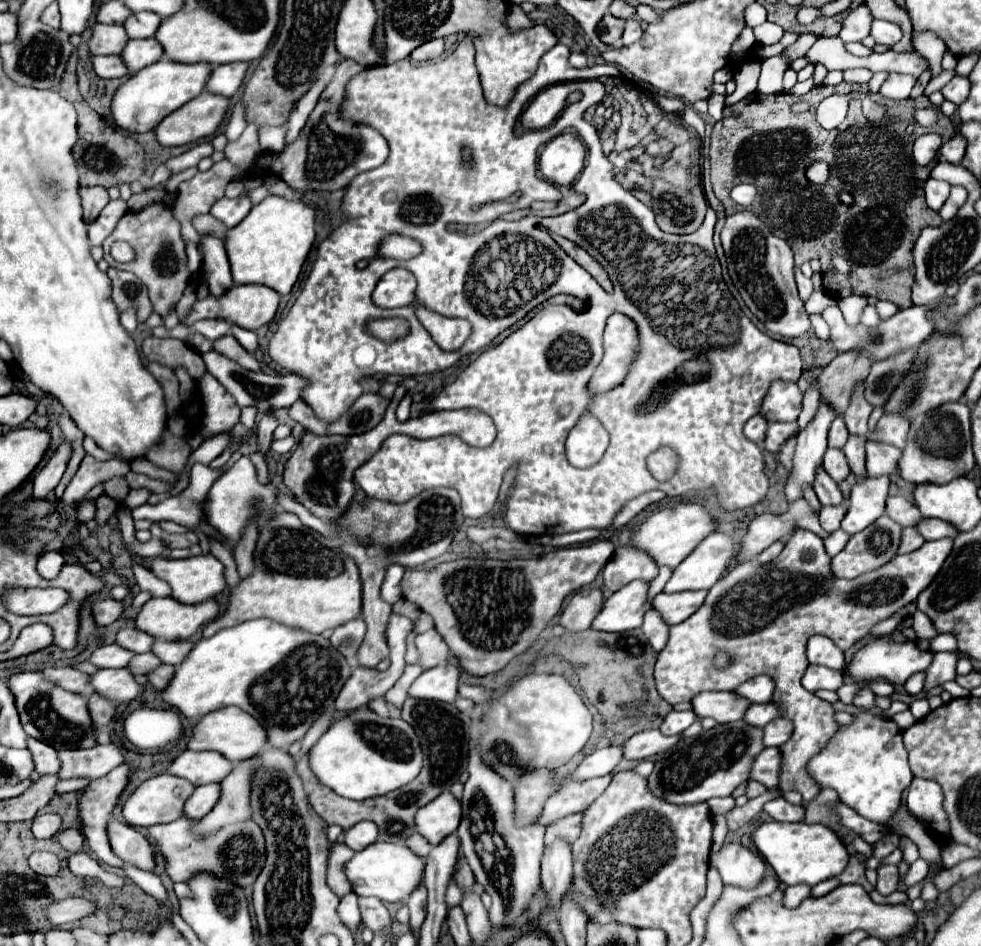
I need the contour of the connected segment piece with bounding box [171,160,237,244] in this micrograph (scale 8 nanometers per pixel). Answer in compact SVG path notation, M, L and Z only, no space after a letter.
M221 160L213 164L207 172L197 172L191 180L181 184L181 198L177 190L175 204L171 206L173 216L181 222L181 236L189 244L199 244L199 238L195 238L195 228L191 220L197 214L207 214L211 206L223 198L223 192L227 184L231 182L233 174L233 164L229 160Z

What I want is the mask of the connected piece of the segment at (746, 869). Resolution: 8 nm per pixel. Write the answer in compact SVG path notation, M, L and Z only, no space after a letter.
M741 844L723 846L713 858L713 866L719 870L723 884L747 890L757 888L767 876L767 866L763 858Z

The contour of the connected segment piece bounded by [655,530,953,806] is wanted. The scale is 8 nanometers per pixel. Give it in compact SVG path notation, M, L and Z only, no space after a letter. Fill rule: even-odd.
M795 530L783 552L779 554L777 560L769 564L759 564L755 558L749 562L741 562L735 568L731 568L729 574L725 574L717 584L709 590L707 600L703 606L685 622L671 626L669 630L669 642L667 646L659 652L657 666L655 666L655 682L659 694L669 702L669 704L679 704L679 702L691 702L693 696L705 690L735 690L739 684L759 676L767 674L775 680L775 694L773 702L783 710L783 718L789 718L795 726L793 736L789 742L781 746L781 754L785 754L785 766L781 768L781 782L779 788L781 792L795 790L803 796L803 806L807 806L817 794L819 786L809 778L805 770L805 762L829 738L837 732L837 722L833 720L833 706L821 698L817 698L813 692L805 690L801 686L801 676L805 674L809 660L805 654L805 642L813 634L825 634L829 636L841 650L849 650L857 640L869 636L871 628L879 624L881 620L889 618L895 614L899 608L903 608L909 602L915 602L919 592L929 586L929 582L935 578L939 568L943 566L945 558L949 556L953 548L953 538L941 538L941 540L931 540L925 542L921 548L909 552L909 554L897 554L891 558L891 562L883 564L877 570L865 572L853 580L847 578L837 578L831 570L831 558L825 552L823 540L807 530ZM717 650L725 650L733 656L733 664L725 670L717 670L713 666L713 654Z

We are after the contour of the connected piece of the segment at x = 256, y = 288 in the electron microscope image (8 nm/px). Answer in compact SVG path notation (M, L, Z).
M243 284L243 286L233 286L231 290L227 290L223 296L215 298L215 296L207 296L205 300L199 300L191 306L187 318L183 320L183 324L193 324L197 320L203 320L203 318L223 318L231 324L237 324L241 328L247 328L247 330L257 330L261 326L265 326L267 322L273 320L277 308L279 308L279 292L271 290L269 286L263 286L263 284Z

